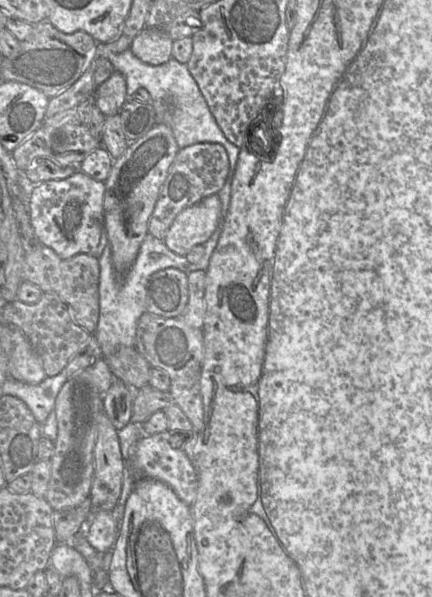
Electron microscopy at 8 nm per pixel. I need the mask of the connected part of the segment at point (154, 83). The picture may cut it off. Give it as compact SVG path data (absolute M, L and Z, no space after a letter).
M130 49L114 54L109 57L108 60L113 65L115 72L121 73L125 77L128 99L130 99L138 89L145 88L150 93L151 102L161 102L166 104L166 107L170 111L168 125L171 127L180 149L197 143L218 143L225 148L228 154L228 176L223 188L218 193L221 200L219 225L213 235L204 244L204 255L197 264L198 269L207 271L210 259L218 244L227 218L231 201L232 183L239 159L240 148L225 137L186 64L181 64L172 58L165 64L152 66L138 59Z

